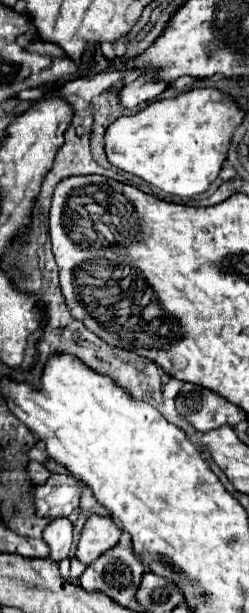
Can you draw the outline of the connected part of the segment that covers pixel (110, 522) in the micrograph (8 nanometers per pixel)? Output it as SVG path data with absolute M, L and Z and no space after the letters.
M90 516L82 530L76 558L88 566L94 562L94 558L102 556L102 552L114 548L120 540L120 534L122 530L116 526L112 516Z

